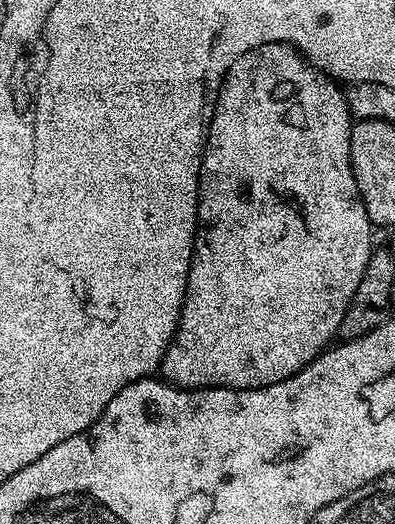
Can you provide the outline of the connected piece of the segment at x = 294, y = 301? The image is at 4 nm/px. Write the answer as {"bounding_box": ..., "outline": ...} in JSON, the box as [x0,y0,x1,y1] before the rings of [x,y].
{"bounding_box":[161,44,373,388],"outline":[[[262,44],[241,54],[241,58],[233,62],[219,89],[215,114],[207,126],[203,161],[199,167],[199,223],[195,233],[195,249],[187,275],[179,326],[161,365],[162,375],[170,383],[180,388],[264,388],[300,372],[336,339],[341,318],[345,318],[345,310],[353,294],[357,294],[357,286],[361,286],[365,266],[369,266],[373,251],[373,225],[365,210],[365,202],[361,202],[357,182],[353,180],[349,154],[352,123],[344,89],[327,73],[314,68],[311,61],[296,52],[290,44]]]}

